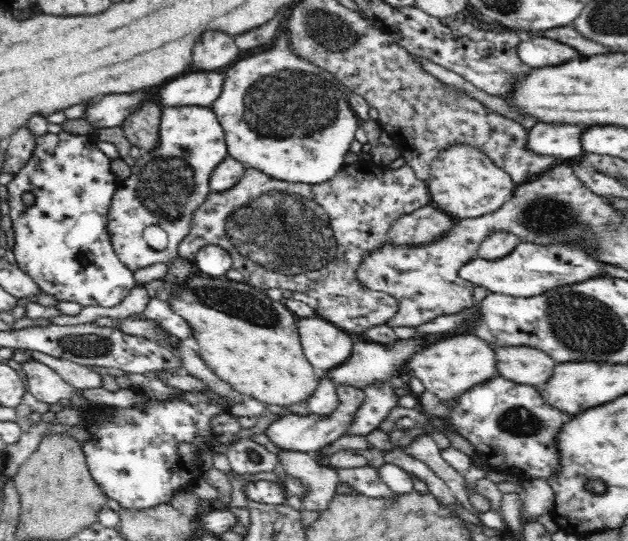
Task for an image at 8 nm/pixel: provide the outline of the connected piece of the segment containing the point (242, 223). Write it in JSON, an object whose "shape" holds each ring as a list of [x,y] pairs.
{"shape":[[[359,162],[360,168],[356,168],[353,164],[344,165],[342,172],[338,176],[334,176],[320,184],[288,184],[284,180],[272,180],[270,176],[264,176],[264,172],[256,172],[254,168],[246,168],[240,177],[240,180],[230,189],[224,192],[209,192],[206,200],[202,204],[196,207],[196,210],[192,211],[188,232],[184,235],[184,238],[178,243],[178,254],[188,257],[188,259],[194,260],[195,254],[206,245],[216,245],[228,251],[231,256],[232,268],[238,270],[243,274],[243,282],[259,289],[268,290],[269,288],[280,288],[281,290],[288,289],[292,292],[304,292],[311,297],[314,297],[318,304],[316,316],[320,316],[326,321],[332,322],[336,326],[348,331],[352,334],[363,334],[363,330],[368,325],[375,325],[378,323],[384,323],[393,316],[396,316],[400,301],[384,291],[372,290],[366,285],[362,284],[362,281],[358,279],[358,268],[362,264],[362,260],[366,256],[370,256],[372,252],[380,250],[384,245],[388,244],[388,231],[392,226],[392,223],[399,219],[400,216],[414,212],[416,209],[422,208],[431,203],[430,192],[428,192],[427,183],[422,179],[419,179],[411,166],[404,164],[398,169],[388,169],[382,165],[374,164],[372,162]]]}

